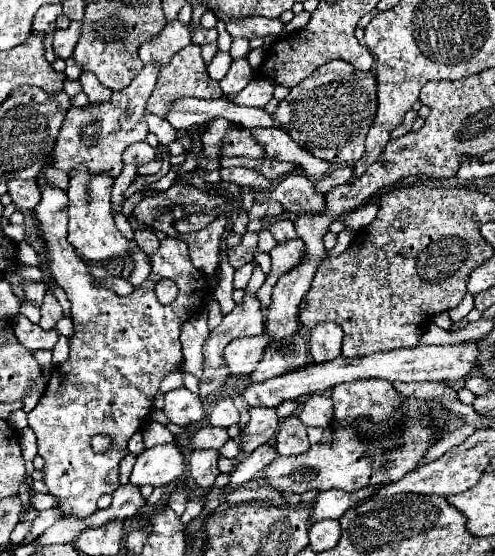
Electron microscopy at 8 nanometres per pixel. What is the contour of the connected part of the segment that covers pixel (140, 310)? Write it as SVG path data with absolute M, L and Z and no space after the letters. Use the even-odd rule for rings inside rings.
M40 172L36 178L40 186L42 200L34 208L36 218L36 232L46 244L46 258L50 272L54 280L64 288L68 300L72 302L72 322L74 322L74 336L70 340L70 360L58 368L52 370L52 378L48 382L48 388L44 396L40 398L38 406L28 414L28 424L34 430L38 438L38 454L44 458L44 484L48 486L48 492L56 498L56 506L64 516L72 516L78 520L88 518L98 510L96 500L102 494L112 494L120 482L118 482L118 464L128 454L128 440L132 434L140 432L146 422L150 420L152 402L160 388L160 382L166 378L166 374L178 370L182 360L182 346L180 346L180 328L182 324L196 312L204 308L204 284L208 282L200 270L196 270L188 256L188 246L182 240L176 238L164 238L160 242L160 248L154 256L150 256L150 276L134 288L130 296L118 296L110 288L102 288L92 280L88 274L86 262L78 258L74 248L68 244L68 196L66 190L54 188L48 184L46 174ZM168 278L176 282L178 286L178 298L164 306L156 302L154 288L156 284ZM102 434L110 438L110 448L106 452L94 452L90 446L90 438Z

